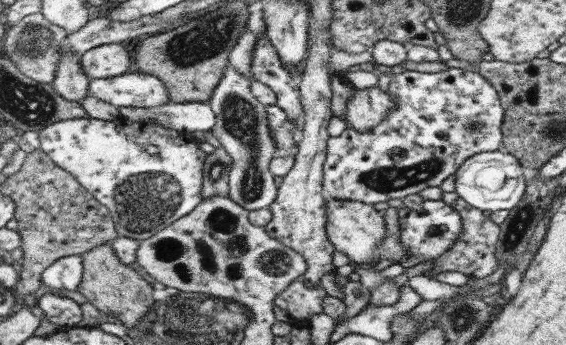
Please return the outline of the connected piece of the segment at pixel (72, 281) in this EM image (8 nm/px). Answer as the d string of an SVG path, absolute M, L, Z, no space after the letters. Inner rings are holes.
M83 255L66 256L54 262L43 275L44 284L52 290L81 291L86 273Z

